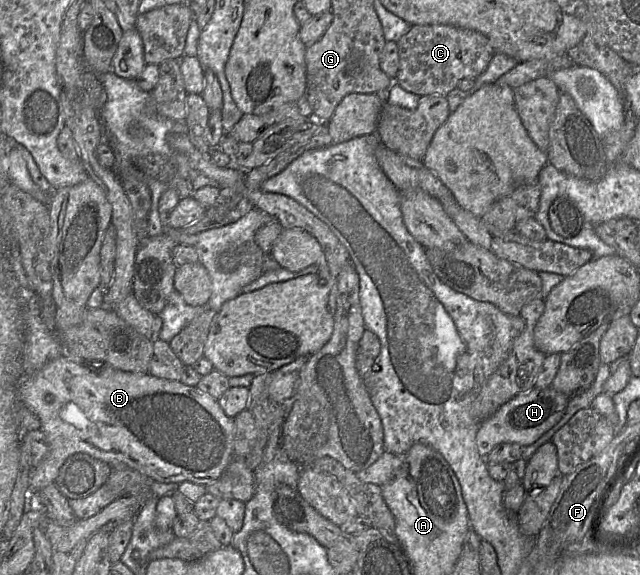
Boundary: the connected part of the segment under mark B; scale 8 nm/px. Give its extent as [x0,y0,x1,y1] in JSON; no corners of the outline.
[18,356,235,505]

